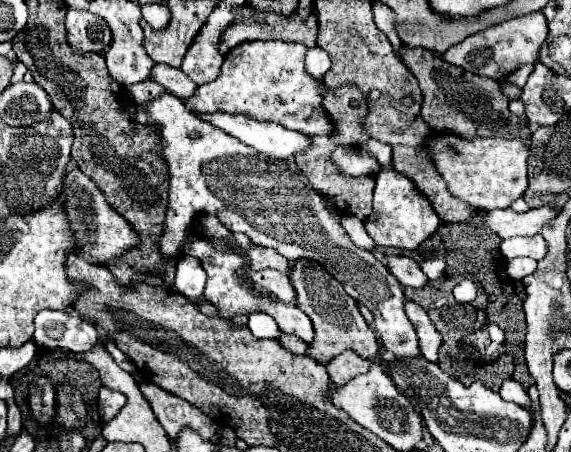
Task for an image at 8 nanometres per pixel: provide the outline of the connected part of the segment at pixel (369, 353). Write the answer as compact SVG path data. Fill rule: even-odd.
M296 262L290 274L292 286L298 292L298 308L308 314L314 326L314 340L308 348L308 356L320 364L328 364L344 350L354 350L360 358L372 358L378 348L376 334L364 322L362 314L358 312L356 300L344 292L344 288L328 276L322 266L314 262Z

